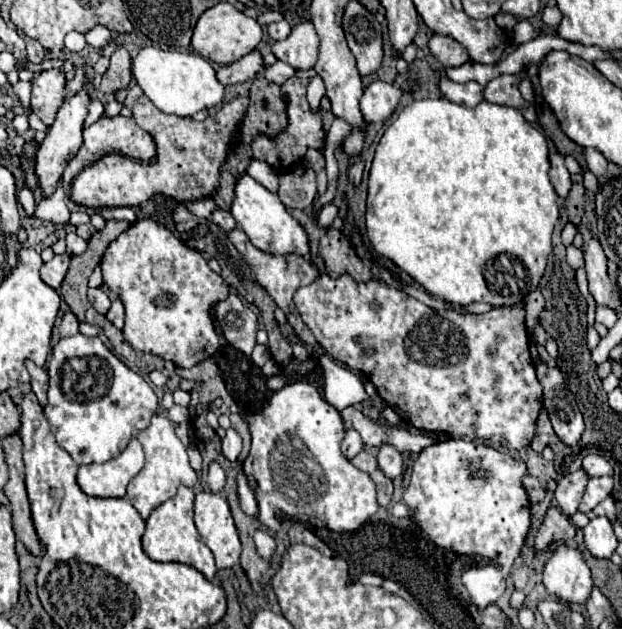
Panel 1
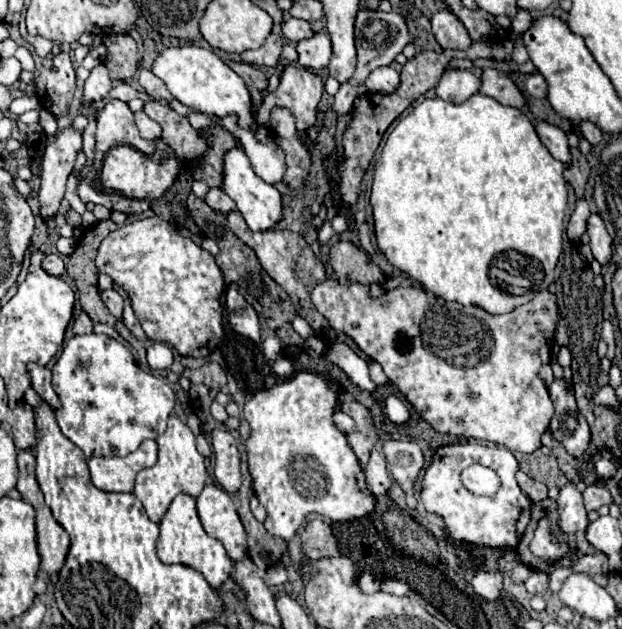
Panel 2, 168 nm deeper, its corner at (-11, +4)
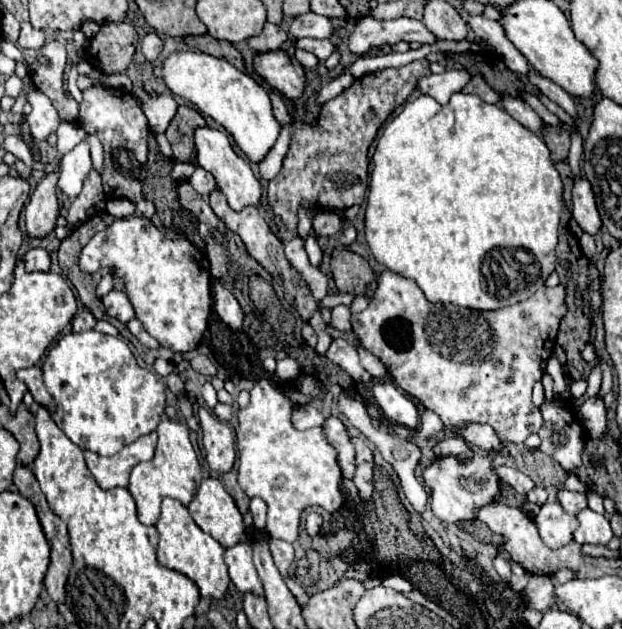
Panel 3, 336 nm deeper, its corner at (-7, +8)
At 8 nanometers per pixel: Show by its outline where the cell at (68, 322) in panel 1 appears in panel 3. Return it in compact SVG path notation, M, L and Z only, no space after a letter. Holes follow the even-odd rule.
M88 309L74 315L74 319L72 319L72 329L74 331L88 331L88 329L94 329L94 325L96 325L96 319Z

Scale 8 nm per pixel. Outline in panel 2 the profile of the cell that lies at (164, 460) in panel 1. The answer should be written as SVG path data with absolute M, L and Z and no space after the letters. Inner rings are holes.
M170 415L168 419L168 429L156 439L158 441L158 463L150 469L142 469L136 477L136 487L134 487L134 495L142 501L148 517L154 523L160 523L162 515L166 513L168 505L172 503L172 499L178 493L188 493L192 497L198 497L204 481L208 477L206 473L206 465L204 465L204 457L196 451L196 443L194 443L194 433L188 429L188 425L178 419L176 415Z

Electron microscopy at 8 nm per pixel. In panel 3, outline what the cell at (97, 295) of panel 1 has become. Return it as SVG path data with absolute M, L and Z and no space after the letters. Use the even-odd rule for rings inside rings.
M112 289L110 293L106 293L106 295L102 297L102 303L104 303L106 313L108 313L110 317L114 317L114 319L118 319L118 321L122 321L122 323L128 323L130 319L134 319L134 309L132 309L126 293Z

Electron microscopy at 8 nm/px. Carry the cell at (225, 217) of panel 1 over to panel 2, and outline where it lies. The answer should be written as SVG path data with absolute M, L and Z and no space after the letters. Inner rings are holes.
M210 187L204 201L218 213L228 213L228 211L232 211L236 207L234 201L220 187Z

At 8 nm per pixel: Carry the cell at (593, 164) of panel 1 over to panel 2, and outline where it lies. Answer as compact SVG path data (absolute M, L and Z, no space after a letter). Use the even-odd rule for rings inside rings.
M582 121L578 127L580 127L580 133L582 133L592 145L596 145L596 143L602 141L602 133L600 133L600 129L598 129L594 123L590 123L590 121Z

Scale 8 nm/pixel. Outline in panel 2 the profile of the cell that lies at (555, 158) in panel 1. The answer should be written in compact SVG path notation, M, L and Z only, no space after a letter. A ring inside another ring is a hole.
M536 121L534 129L542 141L542 145L552 153L554 159L562 161L562 163L570 163L570 149L568 149L568 141L562 129L558 129L556 125L550 125L546 121Z

